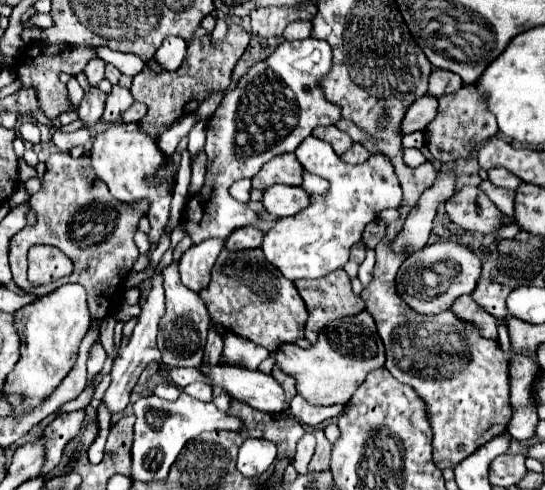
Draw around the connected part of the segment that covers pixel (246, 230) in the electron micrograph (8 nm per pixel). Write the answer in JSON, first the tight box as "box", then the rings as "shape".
{"box":[226,226,262,250],"shape":[[[244,226],[234,230],[226,238],[226,250],[248,250],[248,248],[258,248],[262,244],[262,232],[254,226]]]}

